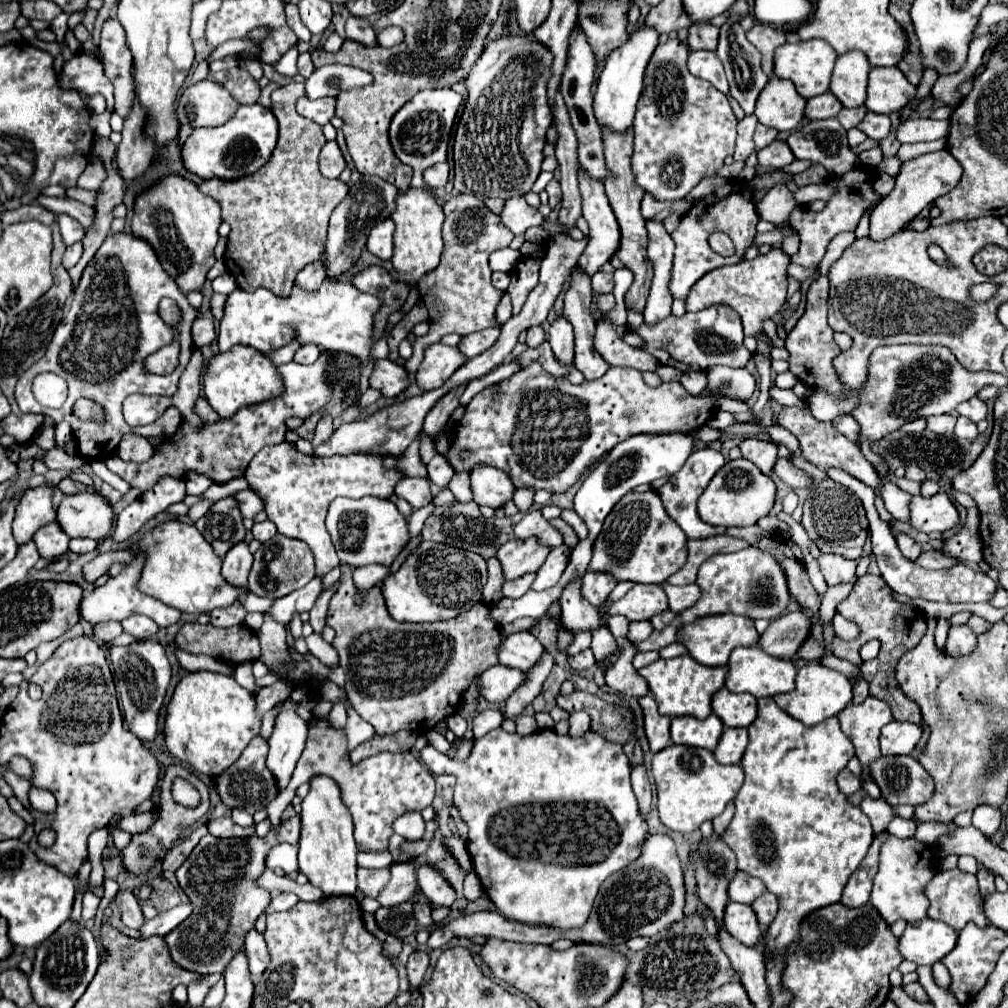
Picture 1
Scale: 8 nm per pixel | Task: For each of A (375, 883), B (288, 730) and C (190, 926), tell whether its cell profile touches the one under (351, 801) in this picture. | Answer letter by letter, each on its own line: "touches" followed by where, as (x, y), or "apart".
A: apart
B: touches (299, 758)
C: touches (278, 829)

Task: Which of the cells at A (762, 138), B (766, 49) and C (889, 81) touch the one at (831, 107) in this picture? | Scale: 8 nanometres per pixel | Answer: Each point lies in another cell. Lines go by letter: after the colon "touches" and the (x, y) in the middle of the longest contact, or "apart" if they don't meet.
A: apart
B: apart
C: apart

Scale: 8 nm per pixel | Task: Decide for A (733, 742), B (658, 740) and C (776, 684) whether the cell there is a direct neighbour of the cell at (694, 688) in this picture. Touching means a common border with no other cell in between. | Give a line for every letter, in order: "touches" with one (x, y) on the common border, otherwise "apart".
A: apart
B: touches (657, 706)
C: touches (726, 675)

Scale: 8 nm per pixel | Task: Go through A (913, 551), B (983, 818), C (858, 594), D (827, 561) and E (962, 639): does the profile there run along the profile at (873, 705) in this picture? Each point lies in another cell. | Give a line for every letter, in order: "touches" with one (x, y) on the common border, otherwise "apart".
A: apart
B: apart
C: touches (885, 703)
D: apart
E: apart

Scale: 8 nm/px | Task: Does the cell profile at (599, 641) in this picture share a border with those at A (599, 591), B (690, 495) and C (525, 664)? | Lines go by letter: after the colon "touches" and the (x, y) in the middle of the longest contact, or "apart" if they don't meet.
A: apart
B: apart
C: apart

